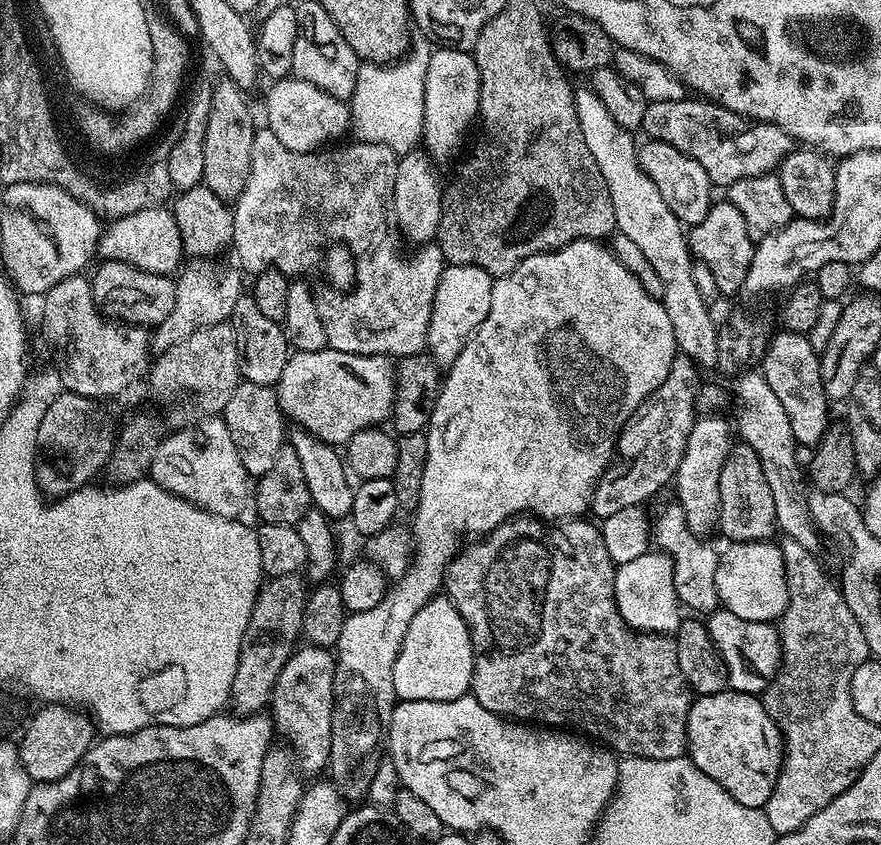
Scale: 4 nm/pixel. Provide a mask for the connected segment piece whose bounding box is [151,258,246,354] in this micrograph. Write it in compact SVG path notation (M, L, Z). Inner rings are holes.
M192 258L183 265L176 280L174 310L170 310L170 314L166 314L164 321L155 325L151 333L153 353L159 354L170 350L170 346L182 342L182 338L190 338L190 334L206 326L225 323L231 317L246 284L240 281L241 273L235 267L223 268L216 263L220 262L212 258Z

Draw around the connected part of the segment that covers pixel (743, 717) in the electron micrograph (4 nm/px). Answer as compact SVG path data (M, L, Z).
M725 690L693 699L688 715L686 755L706 778L718 782L734 802L763 808L784 764L784 738L759 695Z

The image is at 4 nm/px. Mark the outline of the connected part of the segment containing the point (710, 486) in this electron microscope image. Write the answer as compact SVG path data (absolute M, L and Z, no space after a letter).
M701 415L690 430L690 438L686 438L686 450L682 454L682 462L676 471L674 489L675 499L686 514L686 522L692 533L701 538L707 532L715 533L720 523L720 499L718 498L718 478L722 478L722 466L726 466L728 451L734 443L734 432L724 421L723 415Z

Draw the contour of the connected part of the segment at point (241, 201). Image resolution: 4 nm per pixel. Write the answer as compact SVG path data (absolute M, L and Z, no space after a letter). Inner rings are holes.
M257 127L250 178L246 178L246 190L242 190L232 208L234 234L231 247L236 248L236 256L241 264L239 267L245 273L255 274L265 268L277 268L292 278L298 268L312 266L312 260L316 260L316 252L320 252L320 244L324 244L324 240L348 240L352 248L362 248L364 252L378 252L380 242L384 252L392 254L392 232L397 228L392 214L392 195L394 174L398 170L398 154L390 150L390 146L351 143L345 148L333 147L331 150L315 152L286 150L286 146L274 138L268 127Z

